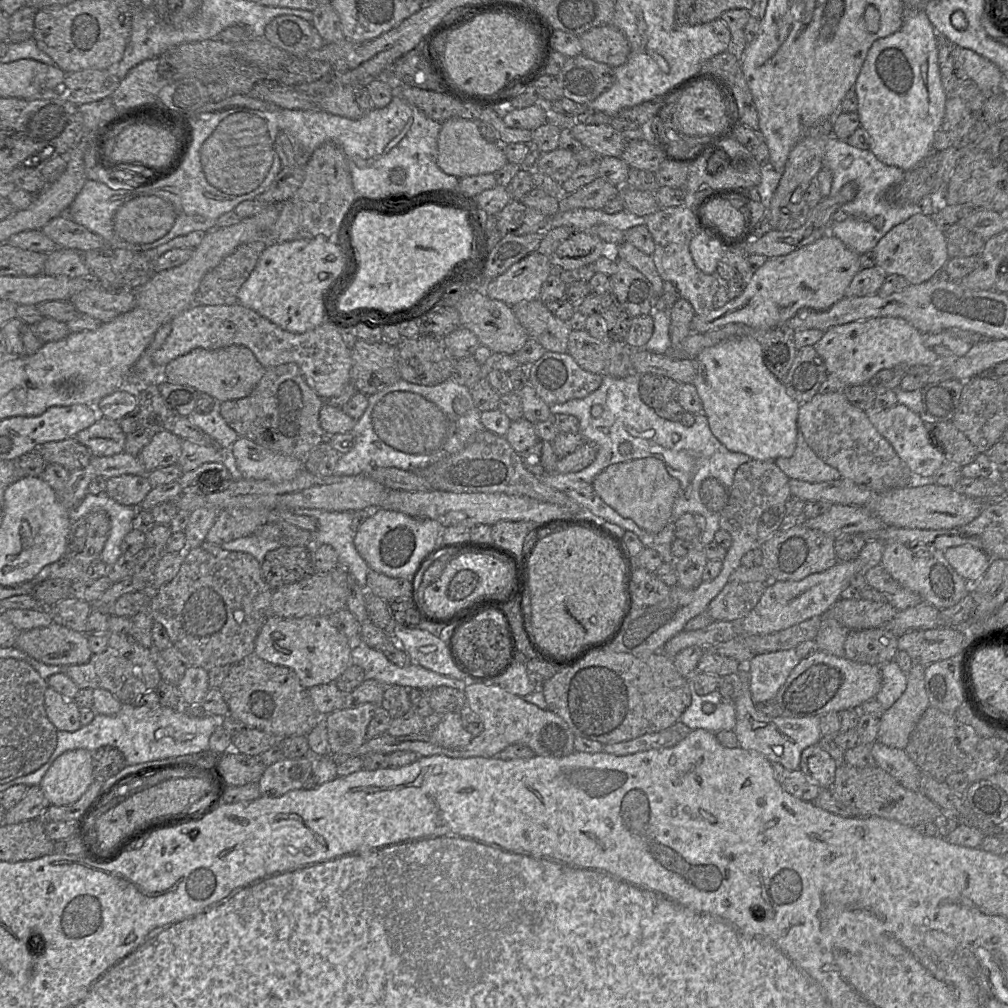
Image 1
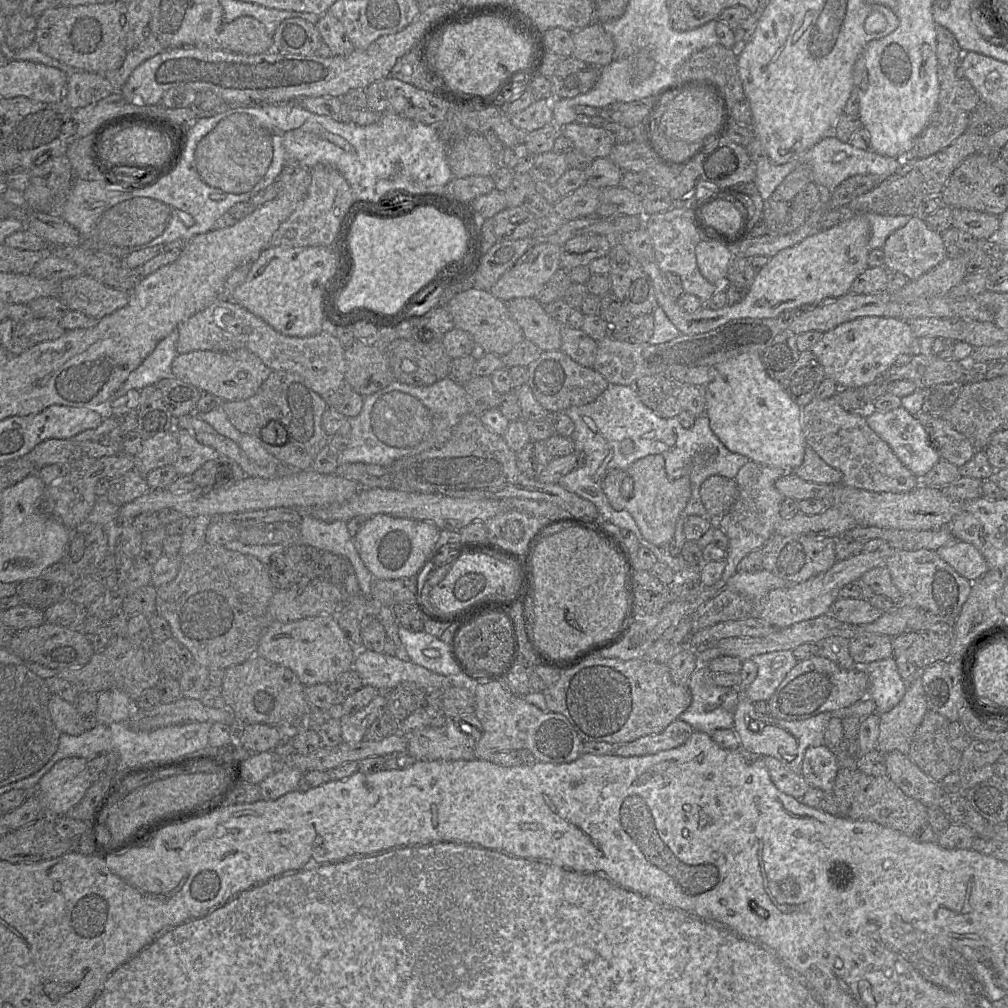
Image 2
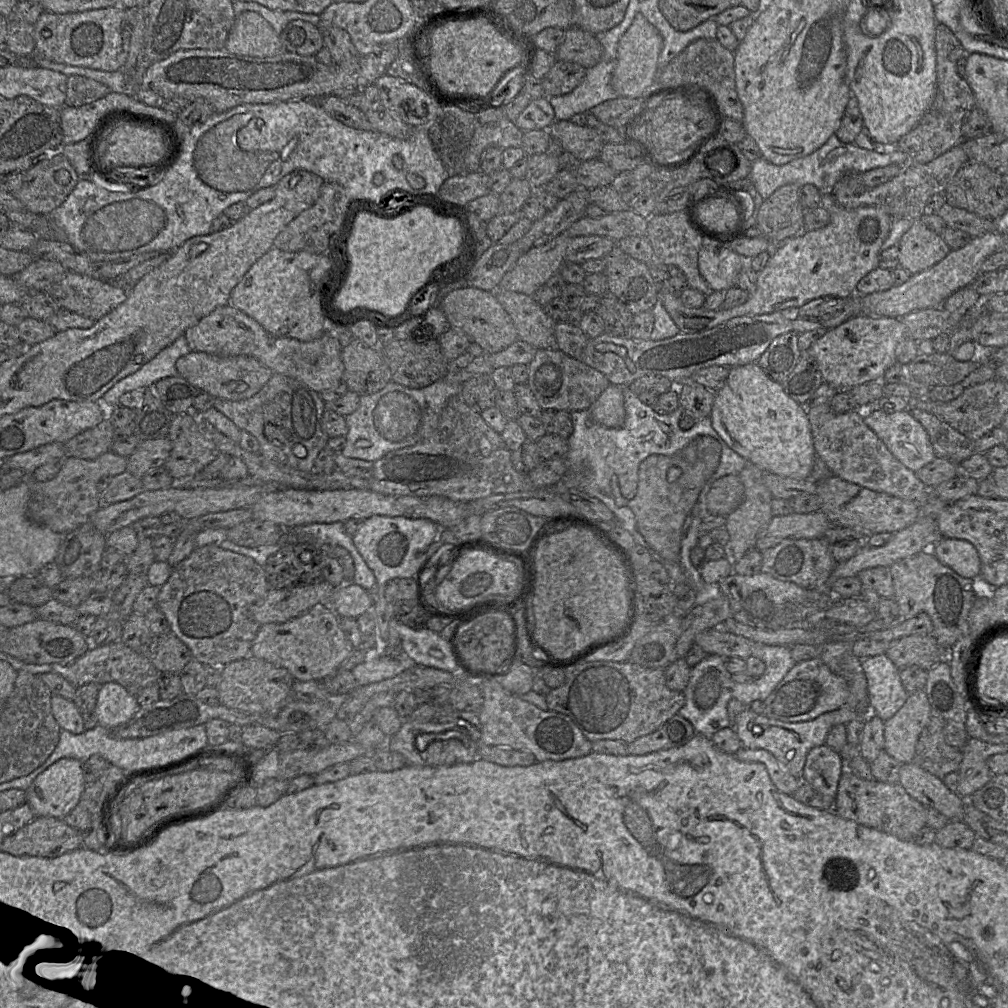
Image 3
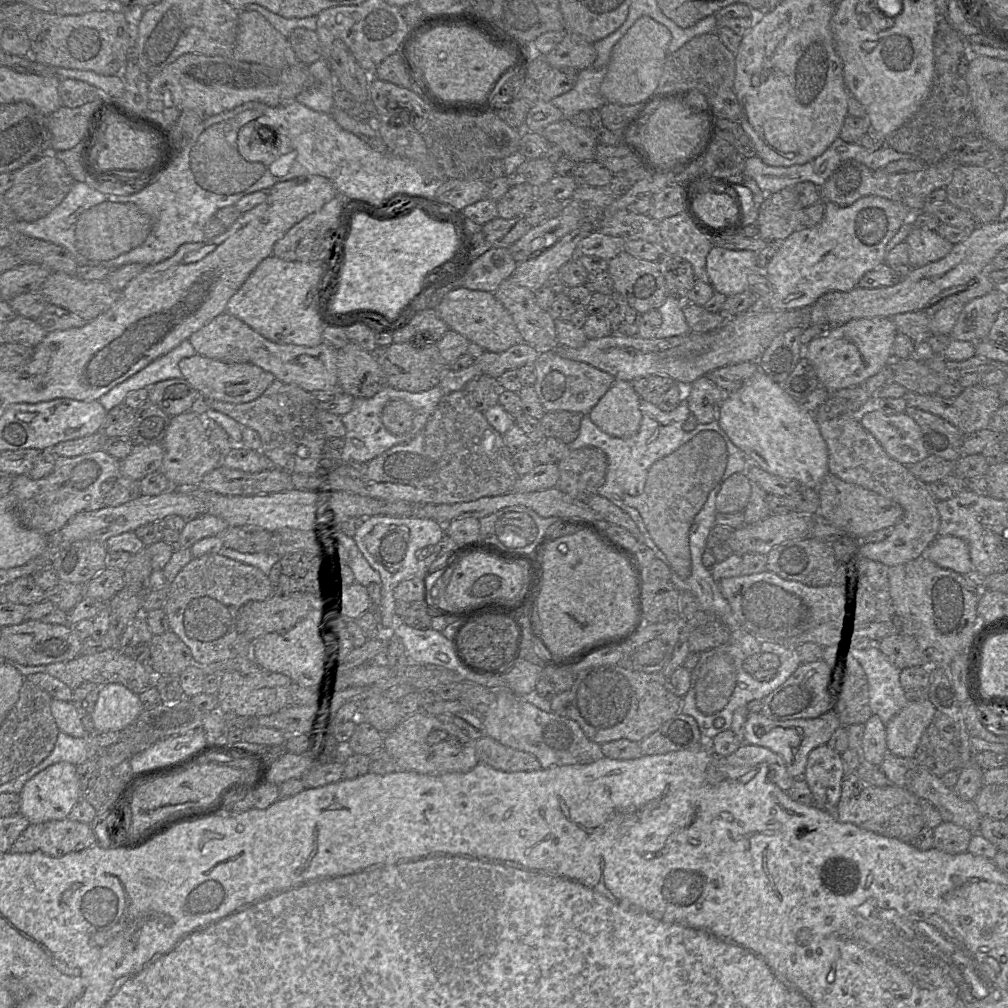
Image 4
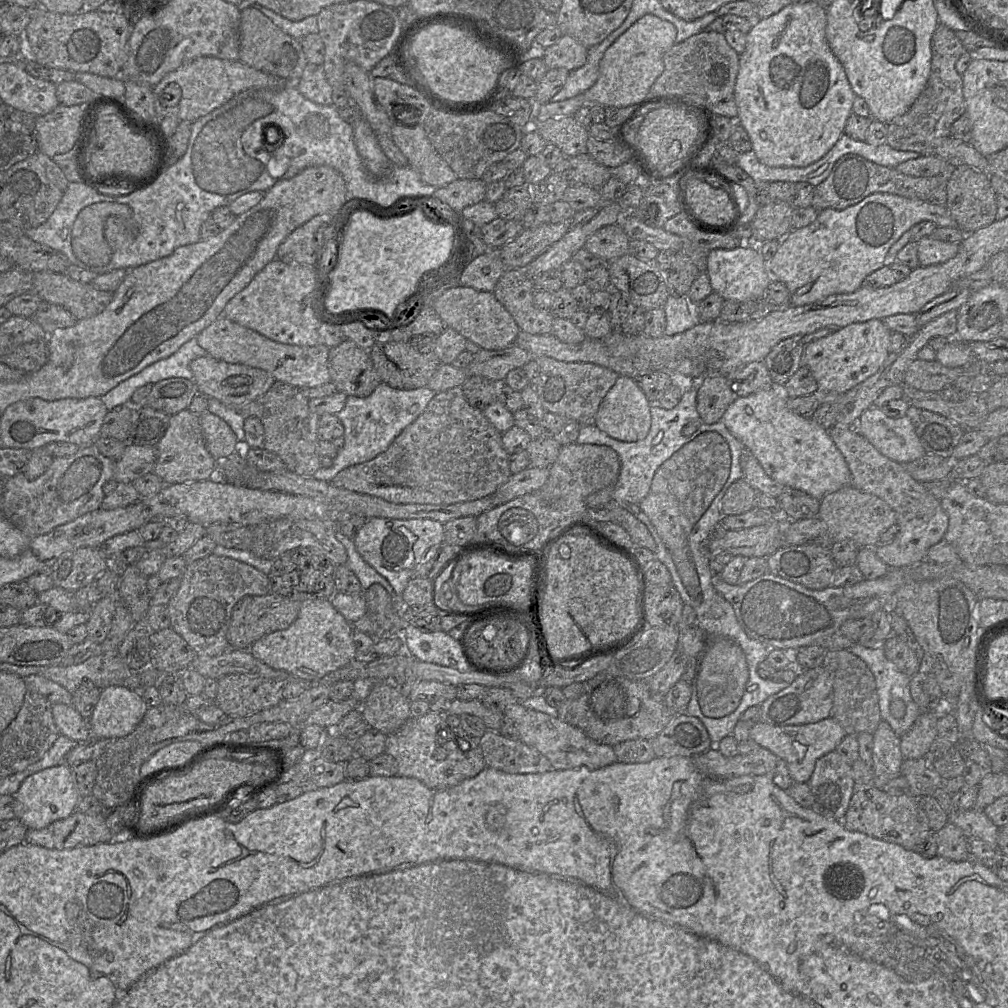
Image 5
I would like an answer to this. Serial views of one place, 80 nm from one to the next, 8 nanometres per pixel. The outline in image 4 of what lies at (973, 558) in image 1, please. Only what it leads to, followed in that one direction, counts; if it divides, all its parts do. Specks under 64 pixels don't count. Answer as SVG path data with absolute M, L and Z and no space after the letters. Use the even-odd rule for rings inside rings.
M938 536L925 555L940 567L962 575L974 575L968 543L955 536Z

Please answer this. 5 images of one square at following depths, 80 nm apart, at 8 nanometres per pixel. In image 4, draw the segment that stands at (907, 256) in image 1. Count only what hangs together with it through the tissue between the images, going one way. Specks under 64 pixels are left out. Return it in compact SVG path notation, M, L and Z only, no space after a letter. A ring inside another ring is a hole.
M912 228L905 241L909 246L911 268L919 268L941 260L948 255L954 245L938 235L937 232Z

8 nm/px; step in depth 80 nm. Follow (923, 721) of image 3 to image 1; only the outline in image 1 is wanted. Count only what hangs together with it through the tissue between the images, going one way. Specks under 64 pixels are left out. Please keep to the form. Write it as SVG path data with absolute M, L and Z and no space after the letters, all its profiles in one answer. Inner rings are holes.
M920 664L911 667L906 675L905 691L880 717L876 741L892 748L905 749L916 724L930 707L924 671L925 667Z

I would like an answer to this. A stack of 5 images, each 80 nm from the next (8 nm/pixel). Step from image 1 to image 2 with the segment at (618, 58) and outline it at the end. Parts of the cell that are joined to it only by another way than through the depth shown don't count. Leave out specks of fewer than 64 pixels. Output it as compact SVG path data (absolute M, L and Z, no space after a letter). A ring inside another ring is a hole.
M594 22L572 33L574 49L572 57L598 67L612 62L615 44L602 24Z

